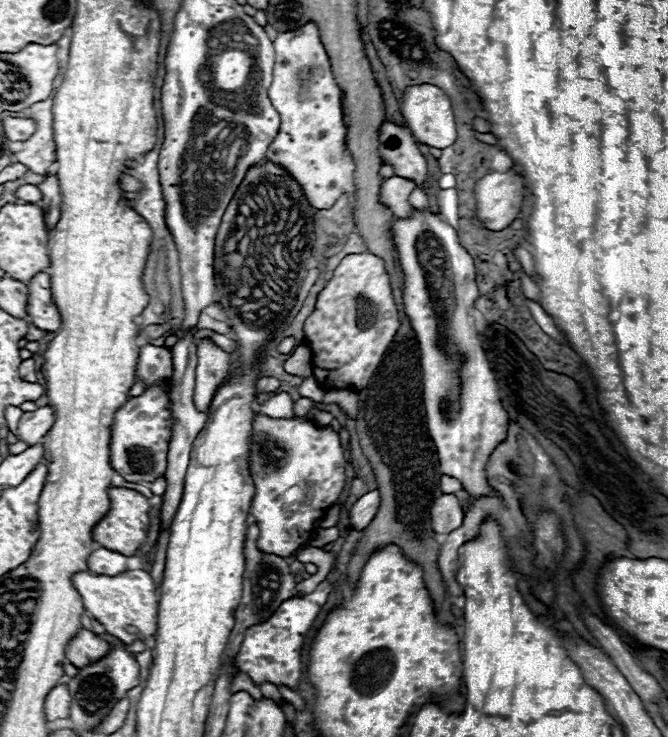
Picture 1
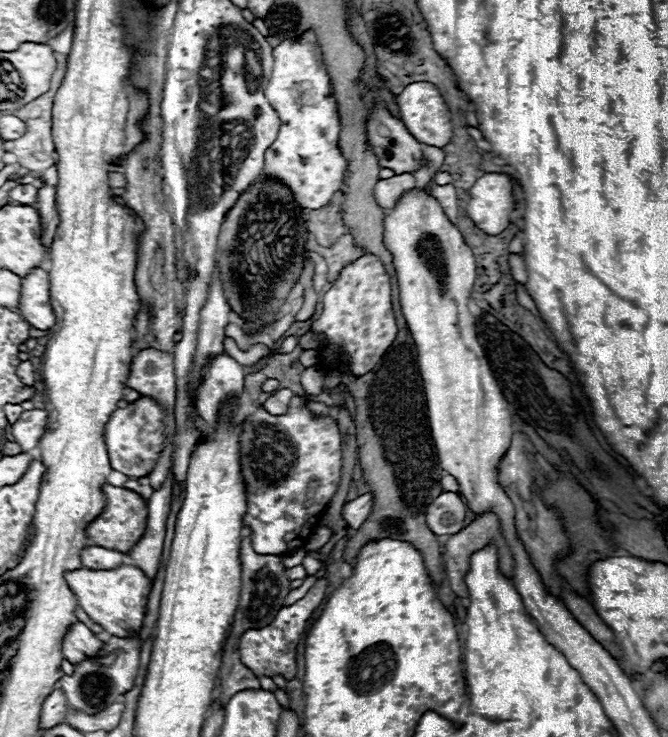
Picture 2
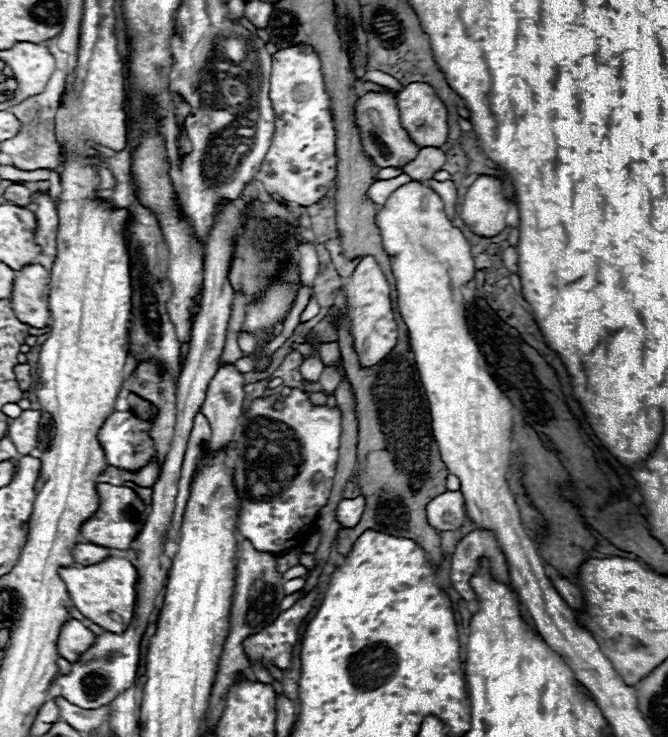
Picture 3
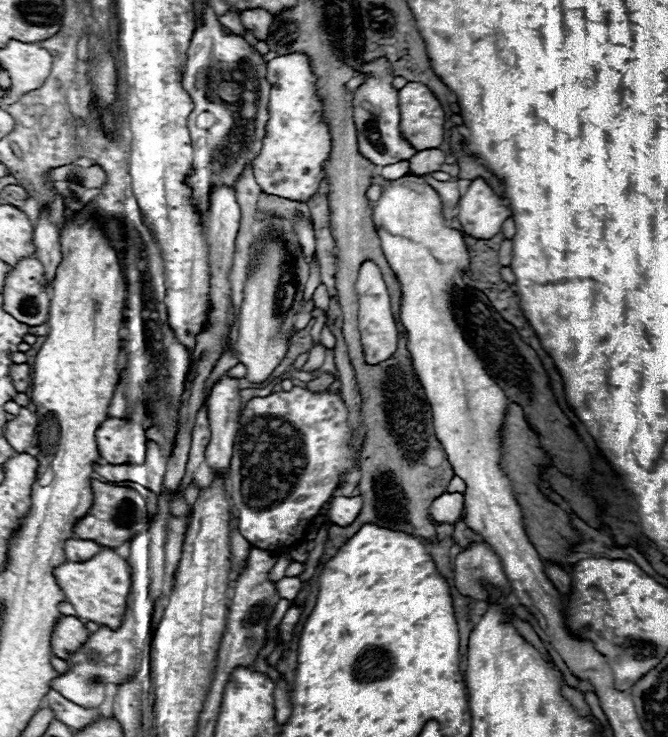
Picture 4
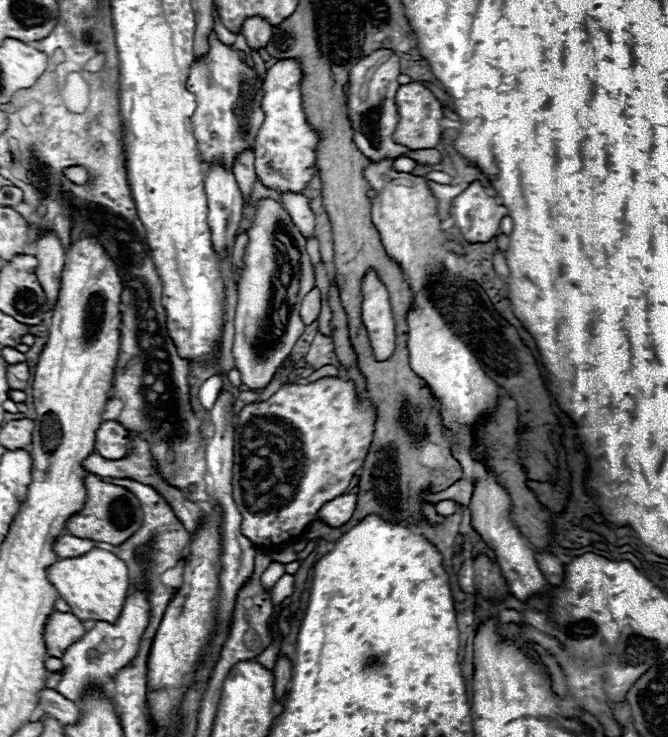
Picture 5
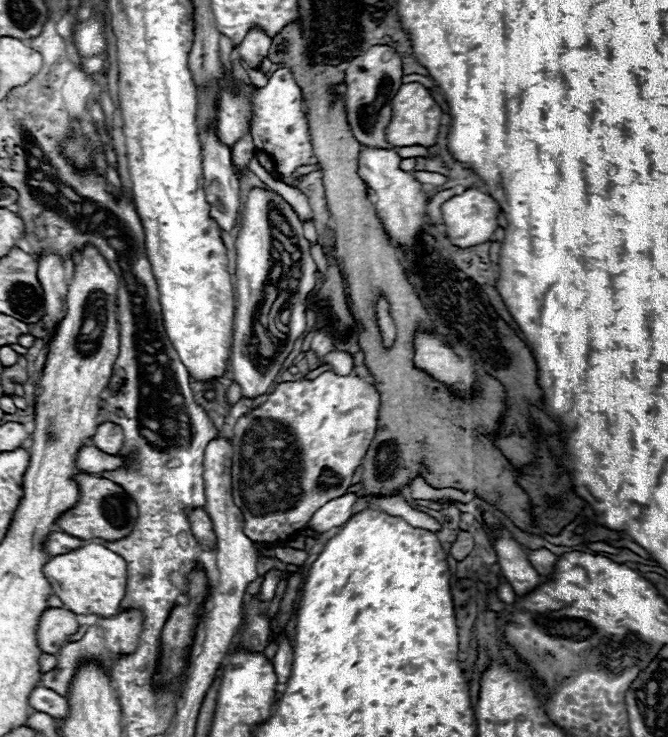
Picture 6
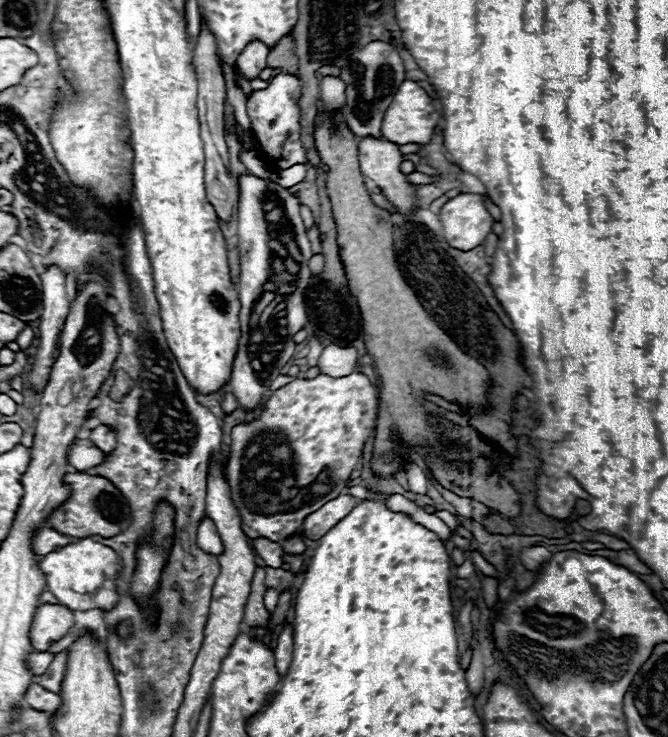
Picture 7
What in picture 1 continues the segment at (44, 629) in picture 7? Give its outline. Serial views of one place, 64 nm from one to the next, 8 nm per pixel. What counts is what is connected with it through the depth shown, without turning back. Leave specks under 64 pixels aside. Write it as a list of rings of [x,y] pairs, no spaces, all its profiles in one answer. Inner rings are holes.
[[[80,628],[80,632],[66,646],[66,660],[76,668],[82,668],[82,664],[90,664],[90,660],[98,660],[98,656],[106,656],[108,650],[110,650],[108,642],[104,642],[94,632]]]

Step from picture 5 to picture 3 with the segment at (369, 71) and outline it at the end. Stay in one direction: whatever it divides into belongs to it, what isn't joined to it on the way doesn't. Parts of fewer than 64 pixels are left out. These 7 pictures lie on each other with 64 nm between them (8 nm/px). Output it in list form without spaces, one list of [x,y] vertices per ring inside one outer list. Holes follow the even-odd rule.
[[[382,88],[380,92],[368,92],[358,98],[356,102],[356,124],[362,136],[362,148],[368,158],[372,158],[380,168],[386,166],[406,166],[410,160],[416,158],[420,148],[410,140],[408,132],[400,124],[396,96],[392,90]]]

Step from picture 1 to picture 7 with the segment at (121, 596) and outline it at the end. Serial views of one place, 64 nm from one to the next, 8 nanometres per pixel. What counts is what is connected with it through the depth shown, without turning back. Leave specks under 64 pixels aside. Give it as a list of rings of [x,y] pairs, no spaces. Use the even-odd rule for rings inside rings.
[[[82,538],[78,542],[70,542],[56,552],[46,554],[40,560],[40,570],[46,578],[46,588],[58,598],[58,602],[70,610],[92,610],[92,608],[102,608],[110,610],[118,604],[120,594],[116,588],[116,580],[122,572],[120,556],[100,544],[94,542],[92,538]]]

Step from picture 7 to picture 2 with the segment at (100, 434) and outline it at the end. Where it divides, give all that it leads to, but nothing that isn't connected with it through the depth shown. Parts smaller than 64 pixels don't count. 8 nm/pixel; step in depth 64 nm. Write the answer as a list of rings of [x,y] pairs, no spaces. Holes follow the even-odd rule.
[[[140,398],[134,404],[128,404],[122,410],[116,410],[110,416],[106,430],[104,430],[104,442],[110,458],[110,466],[126,476],[142,478],[150,474],[158,462],[158,454],[164,444],[164,410],[150,398]]]

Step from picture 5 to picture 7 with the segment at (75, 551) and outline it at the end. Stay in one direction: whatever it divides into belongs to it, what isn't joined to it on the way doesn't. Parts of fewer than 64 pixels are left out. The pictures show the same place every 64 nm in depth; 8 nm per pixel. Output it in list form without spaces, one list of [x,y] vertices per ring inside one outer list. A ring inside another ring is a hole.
[[[42,528],[42,530],[36,530],[32,534],[32,552],[40,554],[40,556],[46,556],[46,554],[62,548],[62,544],[70,544],[70,542],[74,542],[72,536],[58,534],[52,528]]]

